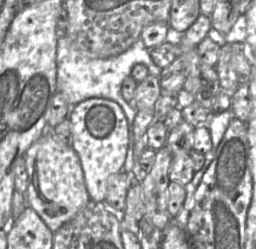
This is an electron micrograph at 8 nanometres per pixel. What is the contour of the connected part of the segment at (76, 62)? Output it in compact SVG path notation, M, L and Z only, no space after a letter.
M57 36L57 92L65 95L69 105L69 114L72 108L90 98L103 98L112 100L120 105L126 115L129 129L129 145L125 164L122 171L130 173L133 168L133 155L134 155L134 133L133 123L138 110L135 106L131 106L122 96L123 81L131 76L132 68L136 64L143 64L147 67L149 74L159 78L162 69L157 67L150 57L150 49L148 49L144 42L139 38L128 50L124 53L108 58L108 59L89 59L85 57L76 46L71 44L68 37Z

